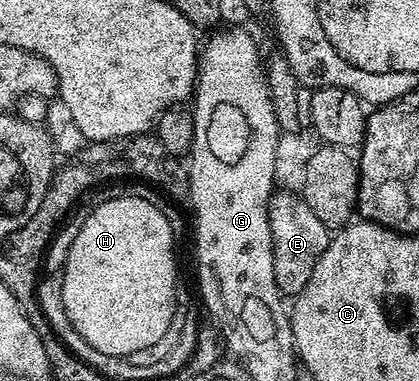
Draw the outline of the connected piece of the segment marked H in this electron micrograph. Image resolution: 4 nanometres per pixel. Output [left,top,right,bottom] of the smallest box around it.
[62,196,176,358]

